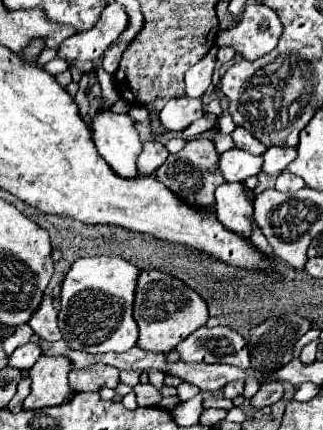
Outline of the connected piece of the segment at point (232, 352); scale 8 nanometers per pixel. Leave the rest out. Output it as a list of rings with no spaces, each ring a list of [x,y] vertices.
[[[200,327],[188,339],[184,339],[176,351],[180,351],[182,361],[186,363],[228,363],[238,365],[248,371],[250,353],[246,347],[246,339],[240,337],[230,327]]]

